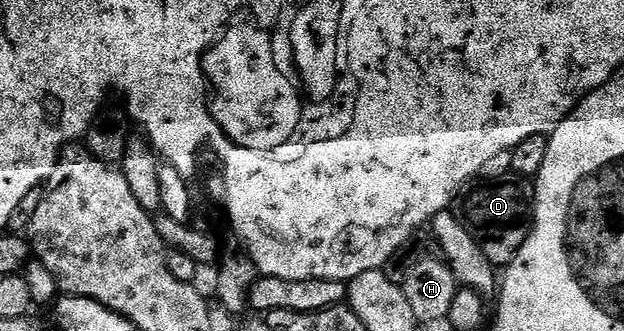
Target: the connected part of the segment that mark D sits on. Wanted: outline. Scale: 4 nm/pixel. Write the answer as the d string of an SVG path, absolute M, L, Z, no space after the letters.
M509 174L473 183L455 201L454 211L462 226L470 230L474 242L482 246L482 254L486 254L488 261L493 266L507 266L526 242L535 198L536 190L531 179Z

